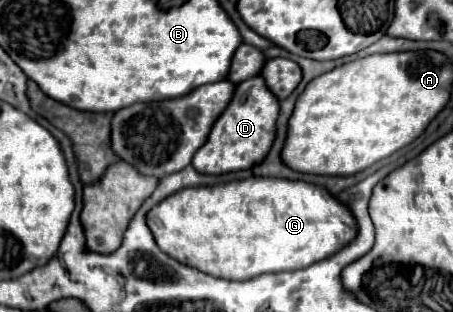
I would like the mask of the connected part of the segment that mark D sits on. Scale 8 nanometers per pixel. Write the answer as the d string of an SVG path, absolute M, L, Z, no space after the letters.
M262 76L244 80L236 86L234 98L224 114L214 122L206 144L194 154L192 166L202 174L228 174L236 170L252 170L258 166L276 138L276 120L280 114L278 98L262 84Z

